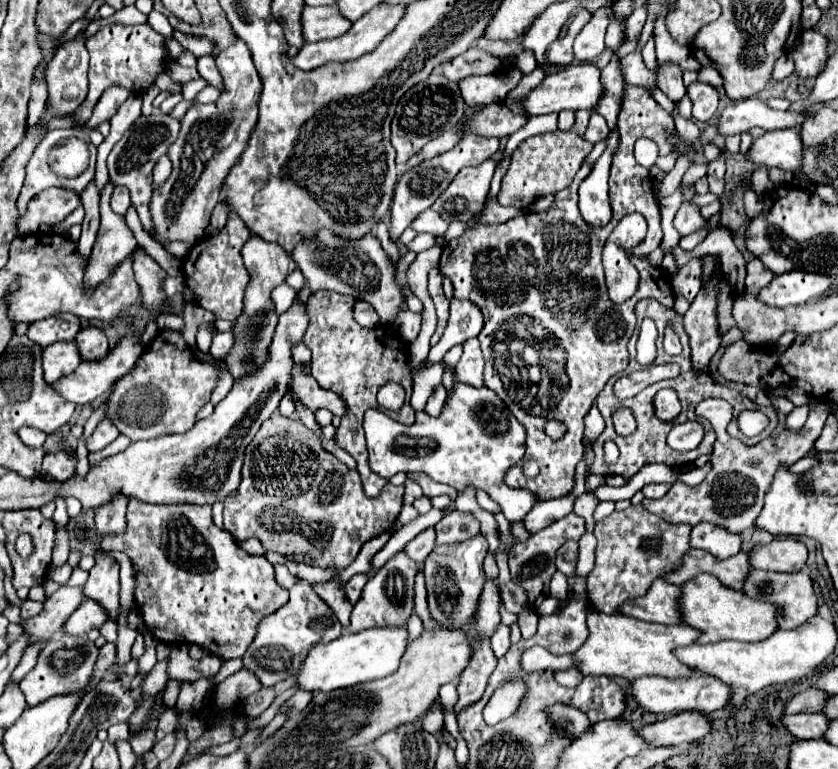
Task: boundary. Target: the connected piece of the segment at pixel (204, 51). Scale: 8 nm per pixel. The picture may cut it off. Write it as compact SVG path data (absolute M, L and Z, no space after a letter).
M174 31L174 39L176 39L184 49L188 49L190 53L194 53L196 57L214 55L214 41L208 39L208 37L198 37L198 35L188 35L188 33Z

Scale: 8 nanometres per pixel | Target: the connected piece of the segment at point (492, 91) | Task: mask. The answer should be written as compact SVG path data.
M510 69L506 73L494 73L486 77L468 77L458 85L468 107L486 107L490 103L504 101L504 97L516 87L520 79L520 69Z

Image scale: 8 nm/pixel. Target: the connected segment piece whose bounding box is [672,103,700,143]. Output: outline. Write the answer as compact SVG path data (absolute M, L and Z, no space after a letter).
M674 103L674 113L672 113L672 119L674 119L674 125L676 125L676 131L678 135L682 137L684 143L696 143L698 137L700 137L700 131L696 127L696 123L692 119L686 119L680 115L680 109L678 109L678 103Z

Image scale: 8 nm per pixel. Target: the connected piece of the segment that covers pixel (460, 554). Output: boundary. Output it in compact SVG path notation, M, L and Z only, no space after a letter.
M482 533L476 537L462 541L458 545L440 545L428 555L424 563L424 577L428 589L428 605L432 619L440 627L464 627L464 623L472 623L472 615L476 615L476 603L482 595L484 571L482 561L486 557L488 543Z

